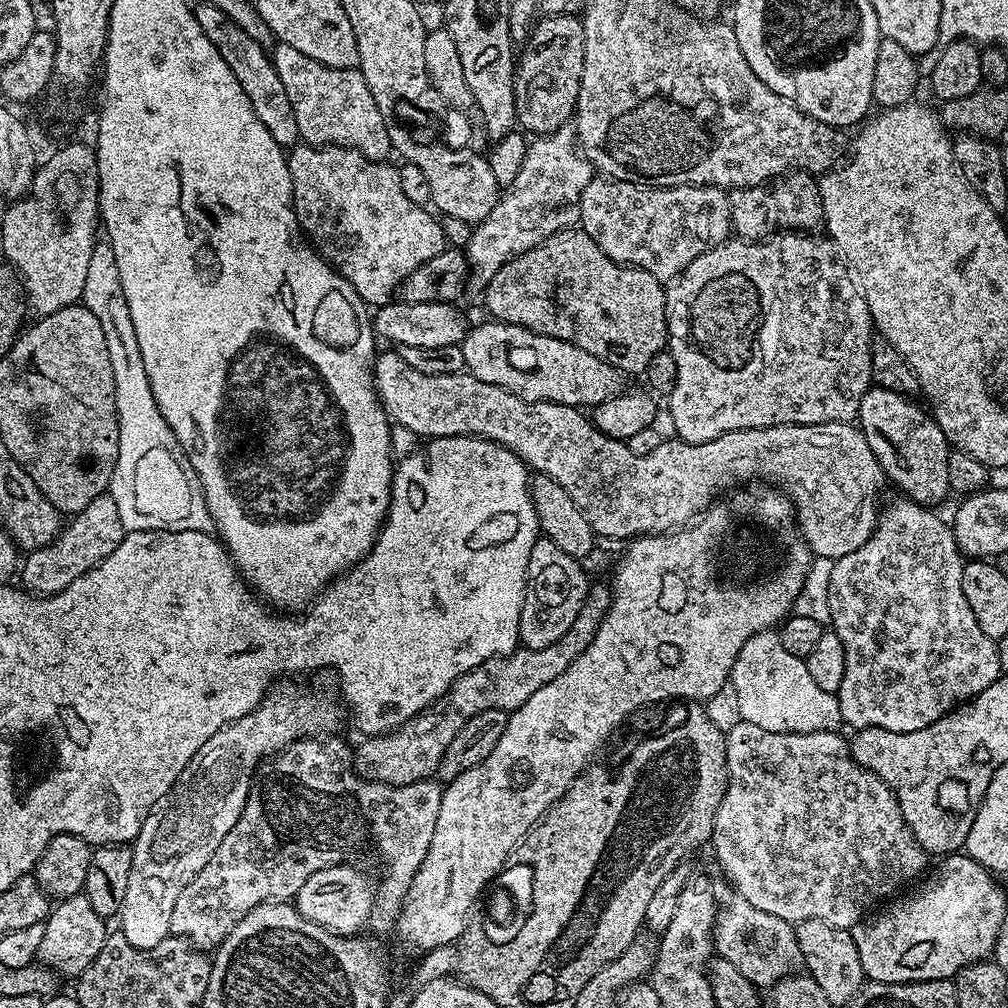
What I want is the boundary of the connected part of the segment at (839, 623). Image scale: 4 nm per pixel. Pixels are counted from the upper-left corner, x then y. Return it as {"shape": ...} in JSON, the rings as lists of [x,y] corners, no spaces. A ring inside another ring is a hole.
{"shape":[[[899,498],[892,505],[881,511],[876,529],[872,531],[871,538],[854,554],[846,554],[838,558],[832,565],[830,574],[830,614],[832,615],[831,631],[842,638],[842,646],[846,650],[846,675],[842,677],[842,686],[839,690],[840,718],[845,725],[849,724],[852,730],[861,728],[881,728],[882,730],[894,730],[895,732],[909,732],[910,730],[922,730],[930,726],[938,718],[957,708],[965,700],[973,700],[986,686],[999,680],[1000,649],[997,641],[991,640],[986,634],[982,634],[982,626],[978,626],[978,618],[974,618],[974,610],[970,610],[970,602],[966,602],[966,594],[962,594],[962,570],[966,560],[956,545],[956,539],[952,534],[949,521],[940,516],[935,516],[931,507],[915,504],[913,500]]]}

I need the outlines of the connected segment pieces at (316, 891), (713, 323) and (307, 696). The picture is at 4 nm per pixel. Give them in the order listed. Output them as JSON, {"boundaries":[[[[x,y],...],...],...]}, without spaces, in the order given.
{"boundaries":[[[[335,864],[308,875],[306,882],[297,889],[294,903],[307,920],[329,929],[336,935],[354,936],[362,932],[376,906],[375,891],[368,890],[368,878],[359,867]]],[[[777,230],[767,238],[762,240],[741,240],[739,238],[729,238],[724,243],[714,246],[710,250],[706,250],[702,254],[698,254],[698,258],[694,258],[694,262],[690,262],[690,266],[686,266],[686,270],[682,270],[675,280],[671,281],[664,289],[664,297],[666,298],[666,326],[668,327],[668,343],[667,351],[671,352],[674,363],[678,366],[678,382],[674,386],[674,390],[667,393],[668,412],[672,415],[672,428],[675,439],[684,440],[687,444],[701,444],[702,442],[710,442],[714,438],[718,438],[724,432],[737,432],[738,430],[746,430],[747,428],[777,428],[783,424],[829,424],[830,422],[852,422],[857,419],[860,410],[860,399],[868,393],[868,389],[872,384],[872,371],[870,370],[870,358],[872,357],[872,342],[874,339],[874,325],[872,315],[866,306],[863,294],[843,259],[836,251],[836,244],[830,238],[825,238],[820,234],[805,234],[800,230]]],[[[284,682],[273,687],[250,714],[222,726],[190,758],[186,770],[182,770],[162,803],[146,818],[131,845],[130,879],[126,882],[126,899],[118,917],[119,931],[130,946],[150,950],[170,935],[170,914],[174,914],[178,894],[214,858],[214,850],[218,850],[222,838],[238,822],[262,762],[295,740],[341,731],[340,723],[346,720],[346,712],[337,689],[307,688],[300,683],[304,682]]]]}

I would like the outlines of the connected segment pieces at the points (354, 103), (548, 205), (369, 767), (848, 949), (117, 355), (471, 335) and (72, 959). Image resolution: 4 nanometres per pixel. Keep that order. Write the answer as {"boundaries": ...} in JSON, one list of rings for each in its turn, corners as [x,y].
{"boundaries":[[[[281,43],[271,49],[270,55],[272,65],[278,70],[278,78],[282,78],[282,86],[286,86],[286,94],[290,94],[290,106],[294,106],[294,119],[298,122],[303,143],[353,148],[366,158],[381,162],[393,155],[386,122],[378,111],[378,102],[374,102],[374,94],[370,94],[366,78],[360,73],[359,67],[322,66],[314,62],[314,58],[298,54],[294,46]]],[[[565,126],[559,128],[557,132],[537,135],[528,145],[522,167],[517,177],[514,178],[514,182],[505,187],[500,195],[500,200],[495,204],[494,209],[490,210],[490,214],[483,222],[473,227],[470,242],[464,249],[470,269],[470,275],[466,281],[467,291],[477,291],[476,293],[484,291],[490,284],[491,278],[494,278],[494,274],[506,261],[538,246],[543,240],[564,228],[579,225],[582,190],[586,190],[586,186],[592,179],[594,179],[592,163],[580,151],[571,127]]],[[[593,583],[578,618],[574,618],[574,626],[562,634],[554,646],[546,646],[542,650],[530,650],[517,647],[508,656],[495,656],[462,674],[444,692],[443,696],[423,714],[408,720],[392,732],[383,736],[369,736],[361,739],[360,745],[354,748],[354,767],[367,780],[377,780],[383,784],[413,784],[419,780],[427,780],[436,776],[438,766],[442,762],[442,754],[446,754],[446,746],[454,742],[458,730],[470,722],[480,712],[486,710],[502,710],[513,713],[521,708],[537,690],[542,690],[546,682],[554,682],[582,650],[594,638],[600,625],[600,619],[608,611],[610,592],[607,587]]],[[[802,920],[795,925],[795,930],[807,975],[812,976],[818,986],[822,986],[826,998],[830,998],[833,1006],[847,1006],[866,983],[862,958],[858,958],[858,946],[851,931],[846,928],[831,928],[821,920]]],[[[100,242],[90,254],[90,270],[86,270],[86,290],[82,301],[84,307],[98,318],[102,334],[106,338],[106,350],[110,353],[110,366],[114,370],[114,402],[118,414],[118,462],[114,466],[110,493],[118,506],[118,518],[125,532],[138,530],[198,530],[212,532],[212,515],[206,506],[204,491],[200,488],[200,479],[188,462],[183,446],[178,442],[174,430],[166,426],[158,402],[150,390],[150,378],[146,366],[142,366],[142,350],[138,350],[138,334],[134,334],[134,318],[130,318],[130,306],[122,290],[122,278],[118,278],[118,262],[114,258],[111,243]]],[[[499,322],[487,323],[480,324],[477,328],[476,325],[469,327],[467,336],[460,344],[460,349],[464,355],[466,371],[482,382],[490,382],[490,386],[502,386],[518,394],[523,400],[549,400],[555,404],[568,404],[571,408],[606,402],[606,398],[614,398],[625,387],[625,377],[617,368],[602,362],[602,358],[594,358],[594,354],[586,354],[586,350],[570,342],[543,336],[526,330],[522,326]]],[[[83,894],[71,896],[59,901],[49,911],[47,920],[44,921],[42,943],[38,946],[36,960],[48,967],[57,977],[72,976],[78,978],[98,958],[98,950],[108,941],[110,928],[107,928],[105,917],[99,916],[90,906],[90,898]]]]}

